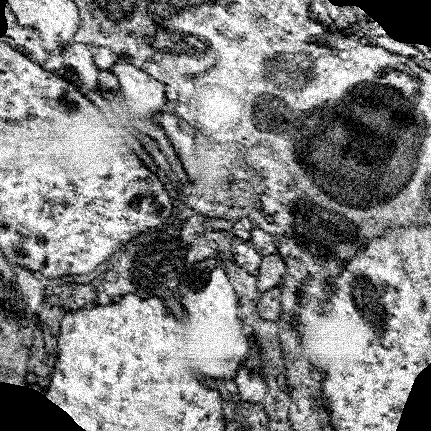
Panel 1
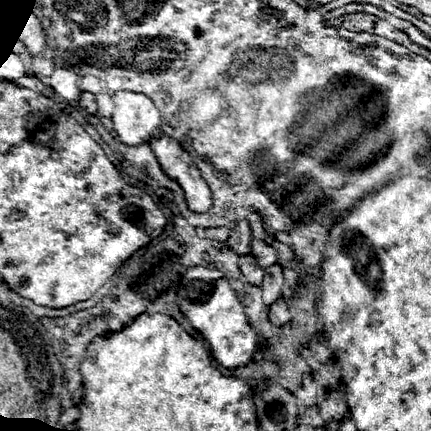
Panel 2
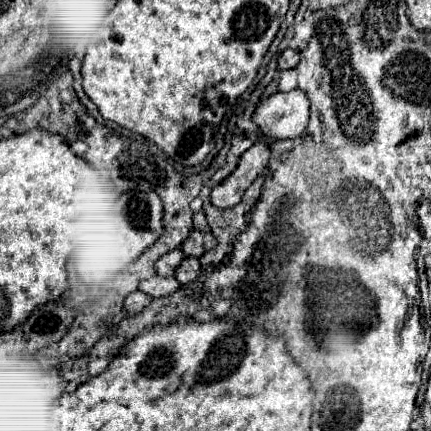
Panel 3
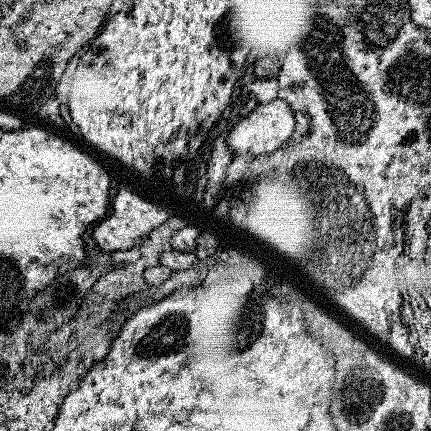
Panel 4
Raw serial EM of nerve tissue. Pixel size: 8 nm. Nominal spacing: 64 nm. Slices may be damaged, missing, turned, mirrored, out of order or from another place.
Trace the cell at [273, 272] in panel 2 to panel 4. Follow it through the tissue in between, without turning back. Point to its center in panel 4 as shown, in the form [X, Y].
[174, 261]

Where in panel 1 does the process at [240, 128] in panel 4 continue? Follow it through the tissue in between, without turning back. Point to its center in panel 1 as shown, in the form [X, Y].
[145, 94]

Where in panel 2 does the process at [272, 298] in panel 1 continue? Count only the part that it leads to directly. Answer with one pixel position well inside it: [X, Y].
[280, 314]

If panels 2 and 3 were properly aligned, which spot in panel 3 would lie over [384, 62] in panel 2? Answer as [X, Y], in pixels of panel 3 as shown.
[409, 336]

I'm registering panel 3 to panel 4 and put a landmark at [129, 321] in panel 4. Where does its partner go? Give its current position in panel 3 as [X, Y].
[116, 346]

